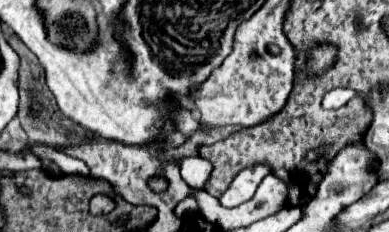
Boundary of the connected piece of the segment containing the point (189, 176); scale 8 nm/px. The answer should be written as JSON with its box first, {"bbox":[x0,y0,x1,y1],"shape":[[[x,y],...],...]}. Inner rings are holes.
{"bbox":[180,156,213,188],"shape":[[[198,156],[185,157],[180,163],[180,175],[182,179],[192,188],[205,186],[210,173],[213,170],[212,164],[202,158],[202,169],[196,169],[201,159]]]}

